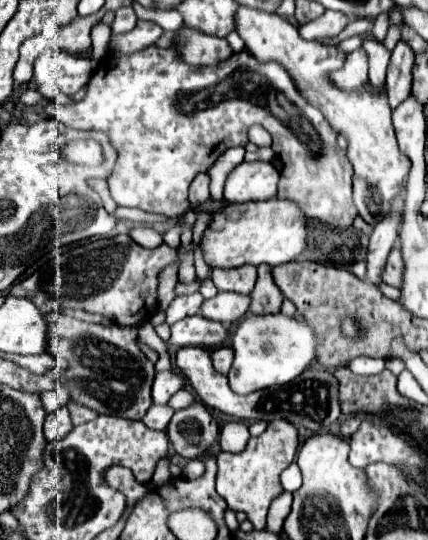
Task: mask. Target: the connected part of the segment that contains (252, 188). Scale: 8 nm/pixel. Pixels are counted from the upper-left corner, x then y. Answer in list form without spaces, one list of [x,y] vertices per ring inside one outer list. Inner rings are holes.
[[[240,163],[226,179],[224,199],[228,203],[264,201],[276,197],[278,171],[272,163]]]

